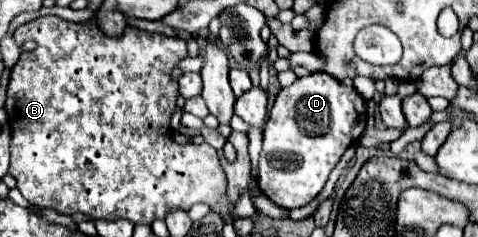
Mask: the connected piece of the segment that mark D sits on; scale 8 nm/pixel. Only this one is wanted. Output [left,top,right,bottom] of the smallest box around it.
[259,73,367,209]

